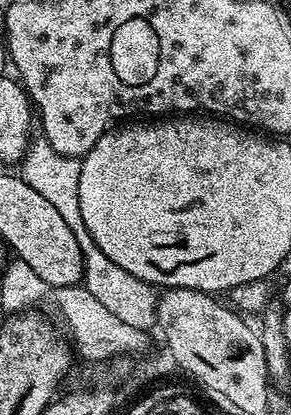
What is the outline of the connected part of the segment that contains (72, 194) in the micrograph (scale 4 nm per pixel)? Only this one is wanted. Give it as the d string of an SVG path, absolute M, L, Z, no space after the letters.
M44 136L34 137L25 151L21 161L21 176L33 190L38 191L47 202L51 203L60 215L63 222L70 227L71 232L78 239L80 249L83 250L85 260L84 287L93 298L100 303L111 314L117 315L127 326L148 331L156 325L157 317L157 294L150 286L127 274L121 266L117 266L103 254L103 250L92 238L87 230L86 222L83 220L82 210L79 206L79 174L81 173L81 160L78 157L67 156L55 150L49 140Z

